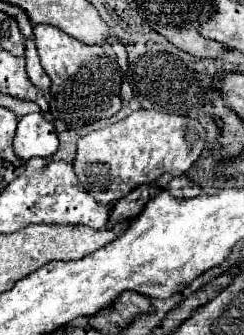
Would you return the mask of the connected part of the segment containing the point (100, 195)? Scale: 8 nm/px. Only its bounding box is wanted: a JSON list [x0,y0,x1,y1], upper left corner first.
[73,111,205,205]

